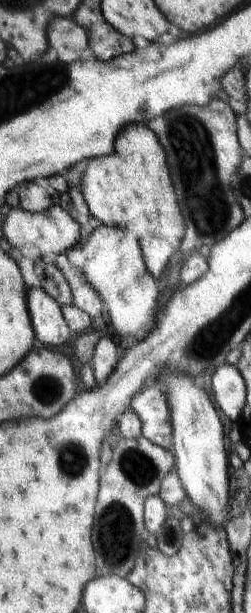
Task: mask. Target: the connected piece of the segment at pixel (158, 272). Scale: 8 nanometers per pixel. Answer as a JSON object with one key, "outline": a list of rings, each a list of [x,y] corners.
{"outline":[[[127,127],[109,157],[89,161],[80,185],[90,215],[101,225],[122,228],[135,235],[146,269],[158,283],[168,262],[175,262],[185,232],[183,215],[165,165],[165,153],[153,131],[147,127]]]}

